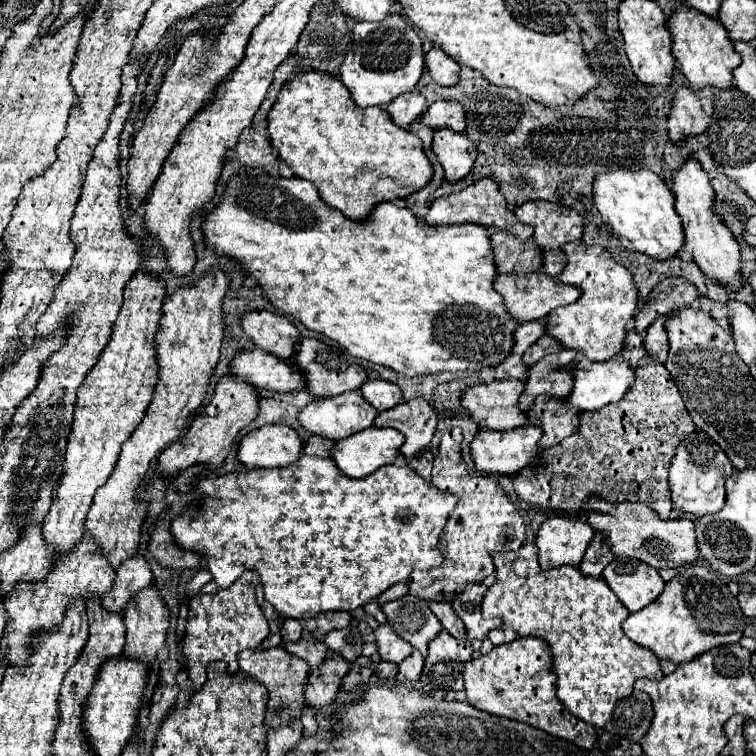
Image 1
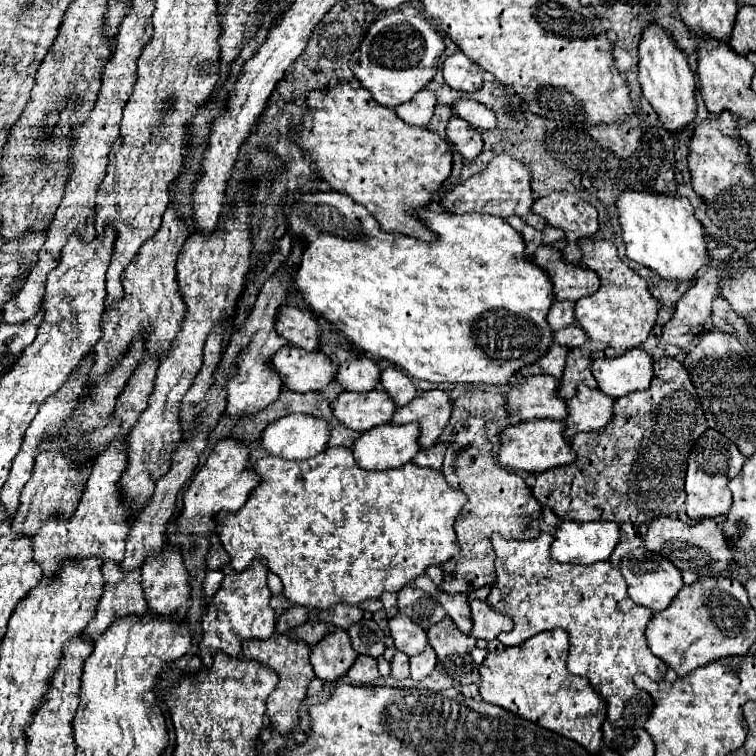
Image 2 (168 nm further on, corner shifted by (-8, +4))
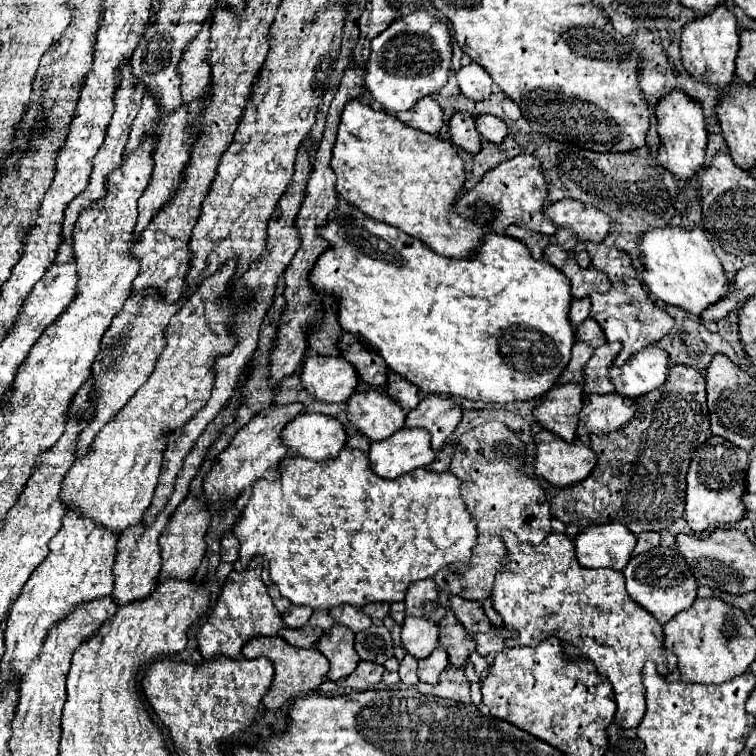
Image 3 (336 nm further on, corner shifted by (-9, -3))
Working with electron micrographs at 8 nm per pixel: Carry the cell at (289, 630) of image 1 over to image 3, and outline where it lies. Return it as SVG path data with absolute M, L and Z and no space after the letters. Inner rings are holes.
M290 606L282 618L284 618L284 624L286 624L288 628L302 628L302 626L308 624L310 616L312 616L312 608Z

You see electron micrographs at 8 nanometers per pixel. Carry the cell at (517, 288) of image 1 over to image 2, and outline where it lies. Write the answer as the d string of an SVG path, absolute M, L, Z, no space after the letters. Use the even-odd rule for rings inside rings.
M541 245L533 259L553 279L555 301L579 301L581 297L595 293L601 285L597 273L587 269L583 263L567 263L563 253L551 245Z

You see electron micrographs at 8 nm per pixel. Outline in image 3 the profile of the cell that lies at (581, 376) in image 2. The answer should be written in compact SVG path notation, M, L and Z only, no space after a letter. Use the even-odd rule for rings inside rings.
M604 344L594 350L592 358L584 364L584 396L586 394L610 394L614 392L614 386L608 378L608 370L612 366L612 360L620 352L620 344Z

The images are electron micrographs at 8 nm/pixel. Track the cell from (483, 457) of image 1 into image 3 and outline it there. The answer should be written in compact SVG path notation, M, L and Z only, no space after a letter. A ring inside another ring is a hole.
M540 430L534 436L534 444L536 476L542 476L556 486L570 486L584 480L596 464L596 454L588 448L588 444L580 440L566 442L550 430Z

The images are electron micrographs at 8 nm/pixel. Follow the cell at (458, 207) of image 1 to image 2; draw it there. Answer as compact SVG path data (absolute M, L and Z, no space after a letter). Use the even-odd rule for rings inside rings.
M495 155L487 169L479 175L469 177L465 183L457 185L451 193L445 195L441 205L451 211L451 213L489 213L502 219L507 219L511 215L517 215L527 219L531 225L537 229L545 227L545 219L531 213L531 207L534 202L533 191L531 191L531 169L523 165L517 159L511 159L507 155ZM529 213L529 215L527 215Z

